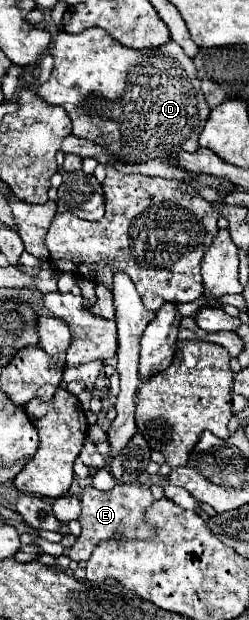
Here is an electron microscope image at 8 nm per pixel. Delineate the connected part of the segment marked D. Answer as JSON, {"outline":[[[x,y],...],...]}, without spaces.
{"outline":[[[88,28],[88,30],[78,32],[78,34],[58,32],[50,54],[54,56],[54,68],[52,68],[50,80],[38,88],[38,94],[48,104],[58,104],[66,110],[66,114],[72,120],[72,134],[74,136],[102,146],[108,152],[110,158],[118,158],[118,162],[122,162],[122,164],[140,164],[140,162],[148,162],[148,160],[166,160],[166,156],[172,156],[172,154],[178,154],[178,152],[196,152],[200,148],[198,136],[200,136],[200,130],[204,130],[204,124],[210,116],[210,108],[208,108],[208,104],[204,100],[204,94],[200,90],[200,82],[196,78],[194,64],[190,62],[190,58],[184,54],[184,50],[176,42],[168,42],[166,46],[160,46],[160,50],[130,50],[130,48],[114,42],[114,38],[110,38],[110,34],[106,30]]]}

